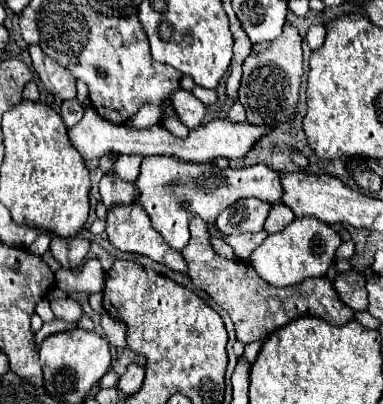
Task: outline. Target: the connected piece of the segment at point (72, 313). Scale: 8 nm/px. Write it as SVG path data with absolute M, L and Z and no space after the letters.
M54 299L54 301L50 301L50 307L52 307L56 319L62 319L62 321L76 323L82 317L82 307L74 299Z

